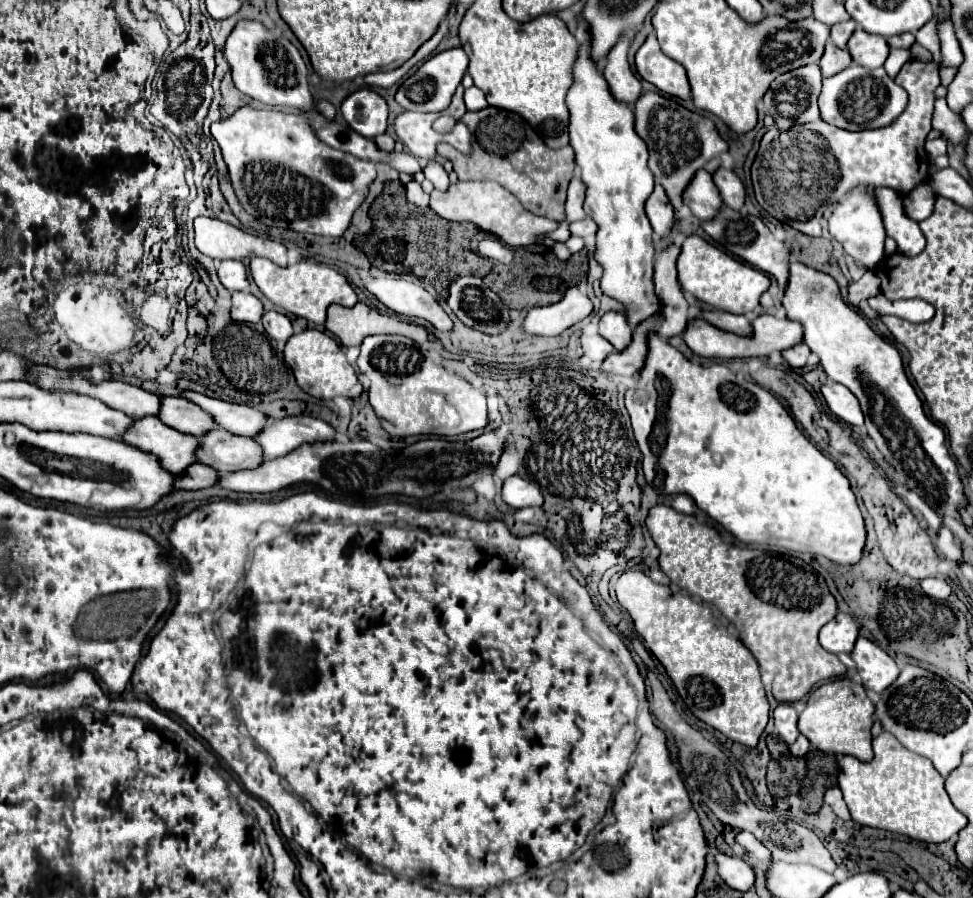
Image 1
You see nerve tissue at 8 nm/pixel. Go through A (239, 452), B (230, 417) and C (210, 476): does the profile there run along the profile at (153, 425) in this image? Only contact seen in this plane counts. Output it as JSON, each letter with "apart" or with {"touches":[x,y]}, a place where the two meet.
{"A":{"touches":[196,449]},"B":"apart","C":{"touches":[187,467]}}

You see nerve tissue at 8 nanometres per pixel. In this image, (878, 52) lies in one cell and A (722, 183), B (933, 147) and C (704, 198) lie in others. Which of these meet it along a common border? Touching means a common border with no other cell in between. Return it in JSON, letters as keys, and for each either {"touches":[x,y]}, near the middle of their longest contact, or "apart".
{"A":"apart","B":"apart","C":"apart"}

